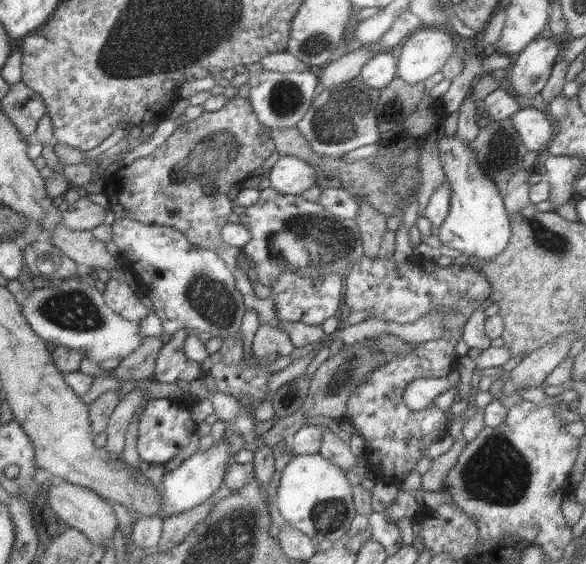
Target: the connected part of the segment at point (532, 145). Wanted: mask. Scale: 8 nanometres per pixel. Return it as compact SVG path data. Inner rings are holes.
M526 103L510 116L527 151L538 152L552 140L553 127L547 117L545 113Z

